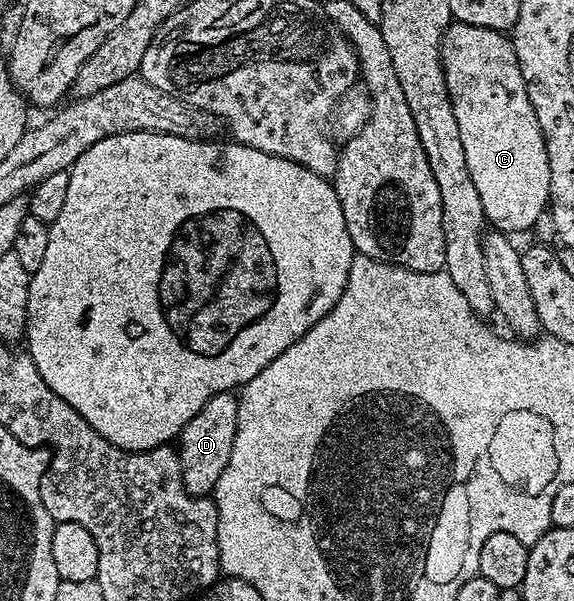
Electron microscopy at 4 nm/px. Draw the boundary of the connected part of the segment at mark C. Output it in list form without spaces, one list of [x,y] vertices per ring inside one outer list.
[[[453,22],[444,32],[440,57],[446,90],[450,94],[450,106],[454,106],[454,118],[458,118],[458,130],[462,133],[466,166],[470,170],[470,178],[474,178],[478,198],[482,198],[485,221],[495,231],[505,234],[535,229],[538,218],[548,206],[550,162],[534,106],[530,106],[530,94],[526,94],[526,82],[522,78],[511,39],[505,33],[489,28]]]

